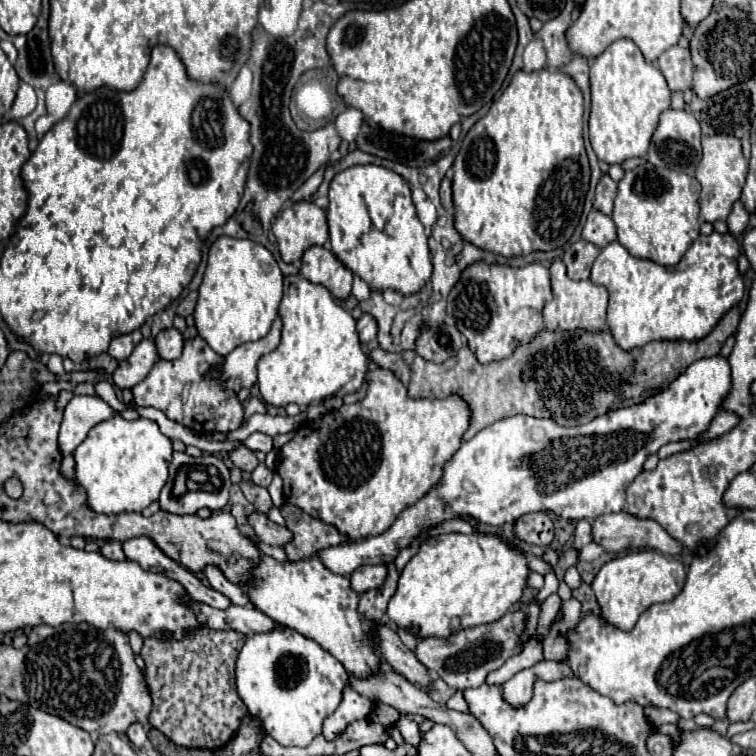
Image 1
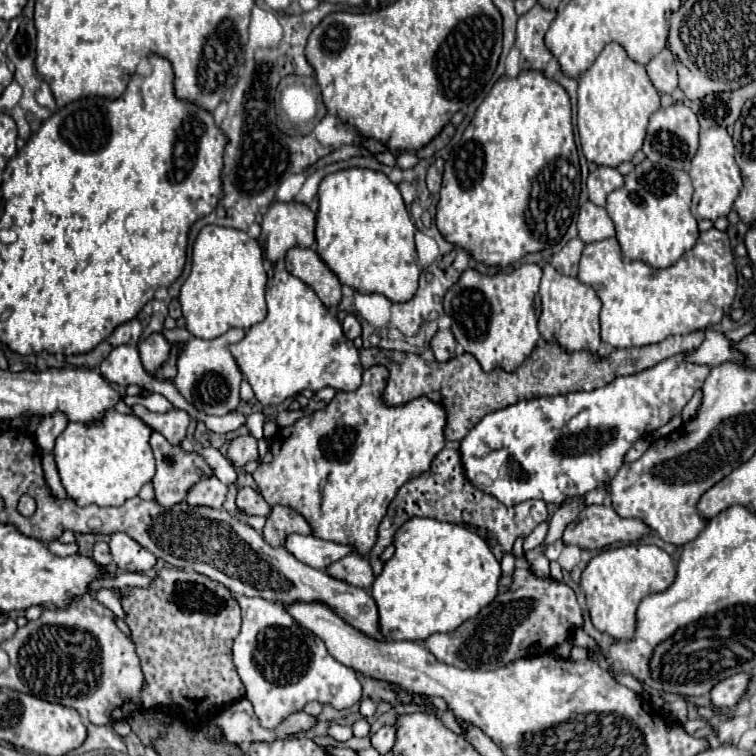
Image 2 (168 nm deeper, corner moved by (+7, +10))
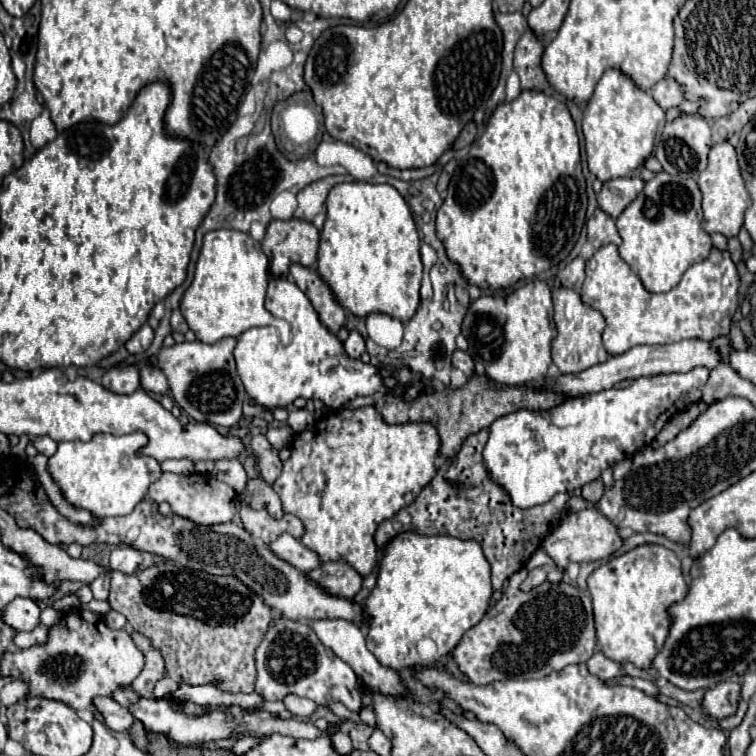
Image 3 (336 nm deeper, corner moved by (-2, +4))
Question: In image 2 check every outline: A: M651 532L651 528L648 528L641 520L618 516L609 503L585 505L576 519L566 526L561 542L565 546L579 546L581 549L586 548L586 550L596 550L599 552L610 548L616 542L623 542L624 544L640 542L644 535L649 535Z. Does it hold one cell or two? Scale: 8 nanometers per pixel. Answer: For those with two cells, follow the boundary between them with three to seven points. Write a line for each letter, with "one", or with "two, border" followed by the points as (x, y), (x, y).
A: one

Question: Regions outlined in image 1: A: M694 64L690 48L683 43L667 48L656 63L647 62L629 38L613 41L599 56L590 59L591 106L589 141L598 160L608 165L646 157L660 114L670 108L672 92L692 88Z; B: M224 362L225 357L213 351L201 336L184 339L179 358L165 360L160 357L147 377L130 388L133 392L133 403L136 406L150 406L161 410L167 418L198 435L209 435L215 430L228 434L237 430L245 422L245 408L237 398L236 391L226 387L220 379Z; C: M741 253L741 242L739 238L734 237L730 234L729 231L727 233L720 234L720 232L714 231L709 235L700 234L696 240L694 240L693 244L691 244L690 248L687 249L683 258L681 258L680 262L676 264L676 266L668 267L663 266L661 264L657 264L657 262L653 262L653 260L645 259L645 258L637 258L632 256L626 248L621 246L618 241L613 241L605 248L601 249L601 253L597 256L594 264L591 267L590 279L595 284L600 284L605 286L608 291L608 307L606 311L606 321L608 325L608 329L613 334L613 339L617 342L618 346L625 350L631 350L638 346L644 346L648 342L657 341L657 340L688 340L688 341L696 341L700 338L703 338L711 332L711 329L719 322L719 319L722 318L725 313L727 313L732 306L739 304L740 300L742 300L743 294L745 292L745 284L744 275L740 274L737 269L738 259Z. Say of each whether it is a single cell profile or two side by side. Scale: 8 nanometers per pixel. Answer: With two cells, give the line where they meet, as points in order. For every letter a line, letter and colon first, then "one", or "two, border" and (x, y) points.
A: two, border (654, 64), (664, 77), (672, 91)
B: one
C: one

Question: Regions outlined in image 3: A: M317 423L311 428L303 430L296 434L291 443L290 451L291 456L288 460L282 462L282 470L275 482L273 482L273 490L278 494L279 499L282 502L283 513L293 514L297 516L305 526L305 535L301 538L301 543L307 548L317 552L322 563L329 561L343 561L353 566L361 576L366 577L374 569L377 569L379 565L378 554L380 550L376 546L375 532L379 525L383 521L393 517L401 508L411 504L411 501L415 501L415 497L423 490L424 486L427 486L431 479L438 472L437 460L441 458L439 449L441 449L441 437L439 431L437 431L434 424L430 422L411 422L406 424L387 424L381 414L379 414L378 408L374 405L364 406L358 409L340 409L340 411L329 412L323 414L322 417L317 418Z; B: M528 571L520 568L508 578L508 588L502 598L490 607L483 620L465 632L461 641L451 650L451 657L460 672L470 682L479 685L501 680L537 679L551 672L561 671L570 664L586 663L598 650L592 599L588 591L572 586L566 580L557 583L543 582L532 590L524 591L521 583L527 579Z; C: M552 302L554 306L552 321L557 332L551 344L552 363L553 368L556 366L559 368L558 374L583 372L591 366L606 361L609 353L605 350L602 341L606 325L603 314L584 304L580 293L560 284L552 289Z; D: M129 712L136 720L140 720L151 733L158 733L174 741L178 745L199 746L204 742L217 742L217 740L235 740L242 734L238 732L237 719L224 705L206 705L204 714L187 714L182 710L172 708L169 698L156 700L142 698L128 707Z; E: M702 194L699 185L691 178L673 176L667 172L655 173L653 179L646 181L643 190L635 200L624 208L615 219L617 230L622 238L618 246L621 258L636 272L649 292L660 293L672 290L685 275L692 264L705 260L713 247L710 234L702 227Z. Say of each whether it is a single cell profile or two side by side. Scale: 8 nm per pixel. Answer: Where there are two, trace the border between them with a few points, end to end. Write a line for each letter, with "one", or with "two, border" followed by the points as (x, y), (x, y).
A: one
B: one
C: one
D: one
E: one

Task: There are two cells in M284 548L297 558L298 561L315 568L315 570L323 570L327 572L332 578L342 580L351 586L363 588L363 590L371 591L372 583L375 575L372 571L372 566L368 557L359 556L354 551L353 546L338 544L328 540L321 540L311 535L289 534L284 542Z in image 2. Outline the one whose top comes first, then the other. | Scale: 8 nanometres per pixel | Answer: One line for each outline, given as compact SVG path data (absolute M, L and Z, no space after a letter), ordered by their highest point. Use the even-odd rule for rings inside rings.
M298 533L289 534L283 546L298 561L315 568L315 570L323 571L326 571L326 567L332 562L355 552L353 546Z
M356 551L329 564L325 572L332 578L369 592L375 577L368 557L359 556Z

